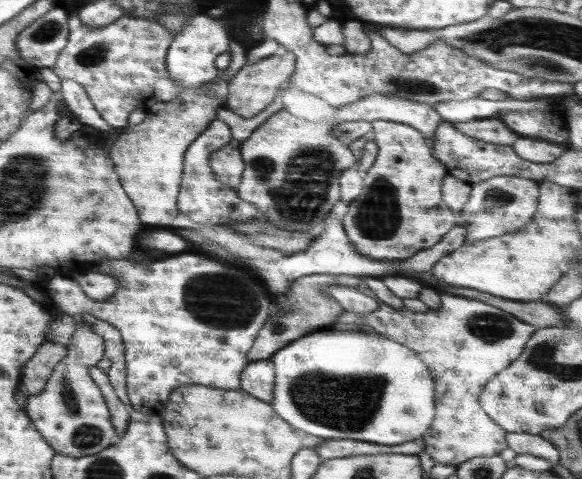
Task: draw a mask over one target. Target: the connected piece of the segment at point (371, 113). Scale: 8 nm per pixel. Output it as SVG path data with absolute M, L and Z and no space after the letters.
M279 86L275 98L273 98L271 112L266 116L265 121L258 126L253 134L241 143L240 156L245 164L242 182L235 188L238 196L246 202L253 202L257 209L269 216L269 222L273 222L279 230L306 233L315 228L325 216L331 212L331 208L340 202L339 176L350 167L357 164L357 159L349 149L349 144L359 140L355 136L355 122L365 120L387 120L407 124L417 128L423 134L427 143L432 146L433 132L437 125L442 122L441 115L433 109L433 105L418 103L411 99L405 99L395 94L373 93L357 102L343 106L331 106L319 96L305 92L292 86L288 89L281 89Z

